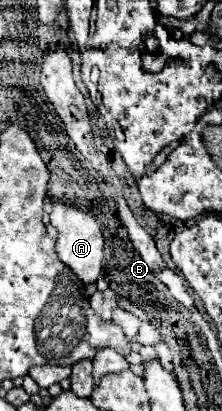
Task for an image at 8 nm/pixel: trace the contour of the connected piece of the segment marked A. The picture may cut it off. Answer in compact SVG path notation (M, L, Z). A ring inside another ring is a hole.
M53 202L51 210L51 224L57 228L57 256L63 264L67 264L83 284L93 284L101 274L101 260L103 260L103 234L101 226L83 210L75 210L63 202Z

